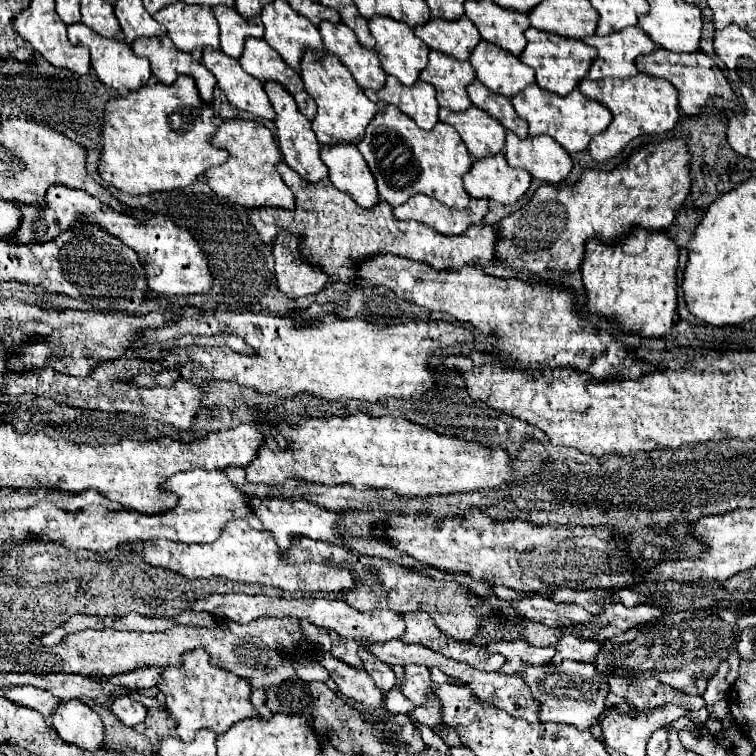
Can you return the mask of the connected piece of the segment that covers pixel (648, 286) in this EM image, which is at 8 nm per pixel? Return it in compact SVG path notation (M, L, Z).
M633 228L627 238L615 244L589 240L581 262L581 278L587 294L587 308L599 318L615 318L623 332L633 332L645 338L665 336L677 318L677 258L679 250L665 232Z

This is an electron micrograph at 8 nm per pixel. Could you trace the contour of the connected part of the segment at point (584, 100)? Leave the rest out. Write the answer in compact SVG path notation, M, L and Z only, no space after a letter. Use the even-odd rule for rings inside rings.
M531 84L525 90L521 90L517 96L513 96L511 102L513 102L517 114L529 122L529 136L547 134L547 136L555 138L569 154L585 150L589 146L591 138L595 134L603 132L611 124L609 108L597 100L583 96L577 88L567 96L559 96L549 90L543 90L537 84Z

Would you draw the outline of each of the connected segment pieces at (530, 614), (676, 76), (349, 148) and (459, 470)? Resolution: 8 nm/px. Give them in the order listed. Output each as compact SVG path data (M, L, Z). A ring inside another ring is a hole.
M525 596L521 600L509 600L509 606L521 618L529 618L535 622L549 624L553 628L570 627L591 620L591 614L577 606L559 606L553 600L545 600L541 596Z
M659 48L659 50L655 50L655 52L647 54L647 56L637 58L637 68L641 72L645 72L645 74L669 80L679 90L679 104L681 104L681 110L683 110L685 116L697 116L705 108L707 100L713 98L713 96L721 96L721 98L737 102L737 96L731 90L729 82L725 80L723 72L715 66L713 58L709 58L703 52L677 54L677 52L665 52L663 48Z
M353 144L323 146L321 160L327 164L329 180L337 186L337 190L351 194L359 206L375 208L381 202L375 176Z
M349 414L349 416L329 416L329 418L301 418L299 422L297 422L297 426L293 428L291 424L283 424L283 420L275 420L275 422L271 422L269 418L267 418L267 422L269 424L265 424L265 426L261 426L261 436L263 436L263 444L261 444L261 448L259 448L259 452L257 452L257 458L249 464L249 466L245 466L245 474L247 474L247 480L249 482L263 482L263 484L283 484L283 482L287 482L287 480L299 480L299 482L315 482L315 484L327 484L327 486L335 486L335 484L351 484L353 488L357 488L357 490L369 490L369 488L373 488L373 490L383 490L383 488L389 488L389 490L393 490L395 494L399 494L399 496L431 496L431 494L451 494L451 492L469 492L469 490L479 490L479 488L483 488L483 490L495 490L495 488L499 488L501 484L505 484L505 482L509 482L509 480L519 480L521 476L527 476L531 470L535 470L535 468L539 468L539 464L543 464L543 460L547 458L547 452L545 452L545 448L541 448L541 444L537 442L537 440L525 440L523 442L523 448L521 448L521 452L519 452L519 458L517 460L511 460L509 458L509 454L505 452L505 450L501 450L501 448L493 448L493 450L489 450L489 448L485 448L485 446L479 446L479 444L471 444L471 442L463 442L463 440L457 440L457 438L447 438L447 436L439 436L439 434L435 434L433 430L429 430L429 428L423 428L423 426L419 426L419 424L413 424L413 422L409 422L409 420L405 420L405 418L393 418L393 416L381 416L381 418L377 418L377 416L371 416L371 414ZM275 434L281 434L285 440L287 440L287 444L289 444L289 448L279 448L277 446L277 442L275 442Z

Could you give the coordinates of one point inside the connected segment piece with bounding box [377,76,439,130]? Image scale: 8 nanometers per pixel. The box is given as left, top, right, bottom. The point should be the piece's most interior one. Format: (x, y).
(418, 101)

